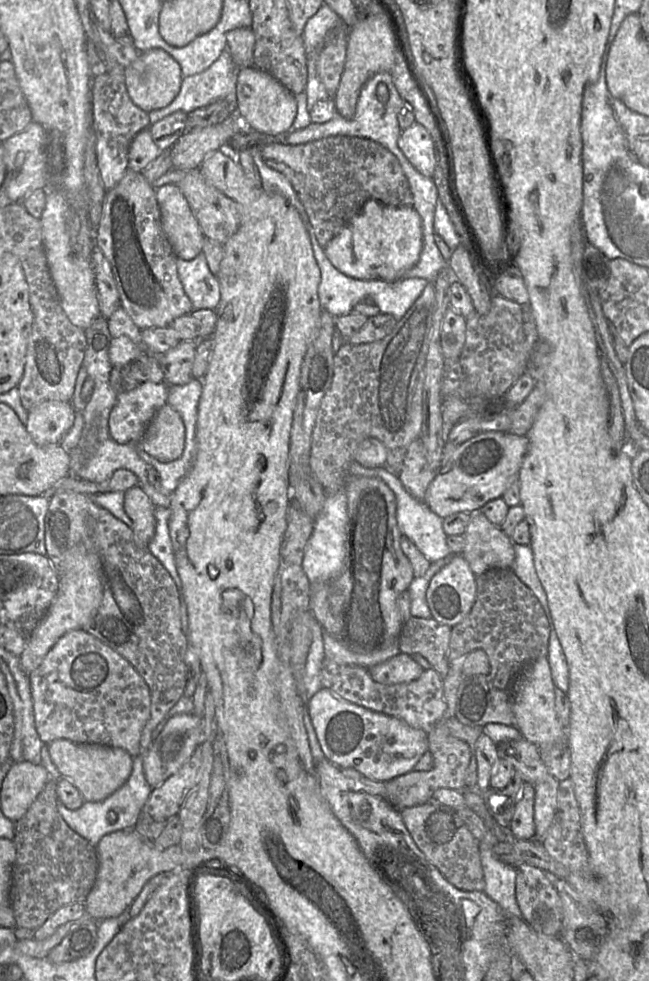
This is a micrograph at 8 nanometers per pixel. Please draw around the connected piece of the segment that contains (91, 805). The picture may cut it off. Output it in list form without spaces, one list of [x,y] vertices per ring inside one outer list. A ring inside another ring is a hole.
[[[143,750],[133,757],[132,770],[126,782],[114,793],[102,801],[86,802],[76,810],[70,810],[62,802],[57,802],[57,809],[67,825],[91,845],[96,846],[106,834],[122,829],[134,829],[139,814],[151,794],[152,788],[145,779],[143,771]]]

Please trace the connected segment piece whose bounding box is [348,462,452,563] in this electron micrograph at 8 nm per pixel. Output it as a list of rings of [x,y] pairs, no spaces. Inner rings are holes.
[[[352,462],[349,465],[348,475],[349,477],[375,477],[388,485],[395,495],[396,520],[400,533],[408,537],[431,563],[445,558],[452,553],[446,543],[447,535],[442,527],[442,518],[434,513],[426,503],[415,499],[409,493],[401,483],[397,473],[389,470],[387,466],[366,468],[357,462]]]

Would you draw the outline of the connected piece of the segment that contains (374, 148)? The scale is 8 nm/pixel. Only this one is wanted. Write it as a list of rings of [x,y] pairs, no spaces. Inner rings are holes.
[[[243,127],[227,142],[224,149],[235,155],[251,146],[258,146],[264,162],[289,180],[322,247],[325,247],[370,199],[387,206],[412,206],[411,189],[397,158],[373,140],[337,135],[289,145],[280,143],[280,140],[273,136],[254,133]]]

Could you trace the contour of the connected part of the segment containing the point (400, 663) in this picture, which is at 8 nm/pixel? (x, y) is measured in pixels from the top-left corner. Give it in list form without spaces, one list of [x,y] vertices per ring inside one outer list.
[[[401,652],[385,662],[370,667],[368,672],[374,681],[393,685],[416,680],[423,670],[410,655]]]

